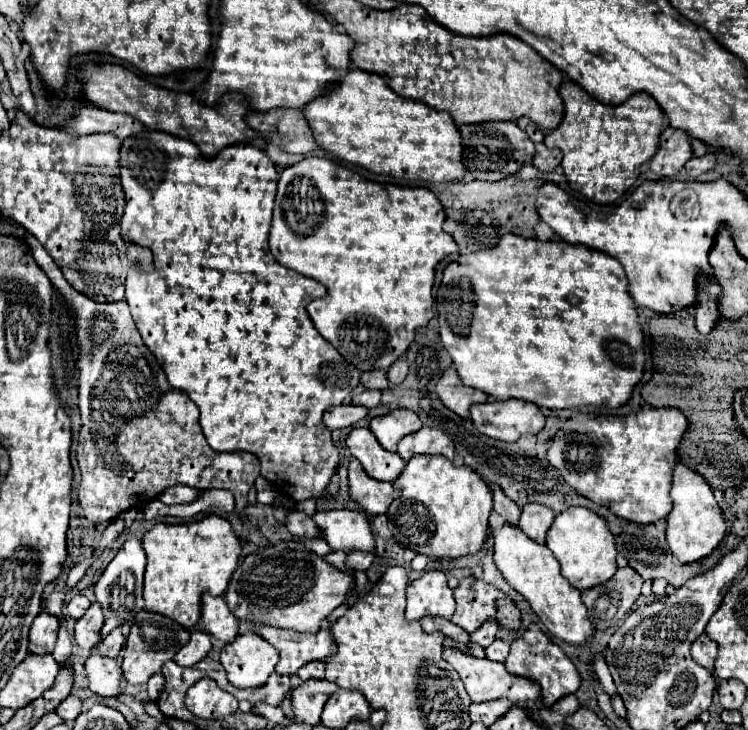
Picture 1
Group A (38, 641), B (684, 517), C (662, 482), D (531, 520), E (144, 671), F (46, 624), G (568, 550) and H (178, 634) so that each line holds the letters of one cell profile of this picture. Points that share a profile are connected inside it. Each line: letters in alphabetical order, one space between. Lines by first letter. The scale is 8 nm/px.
A F
B
C
D
E H
G

